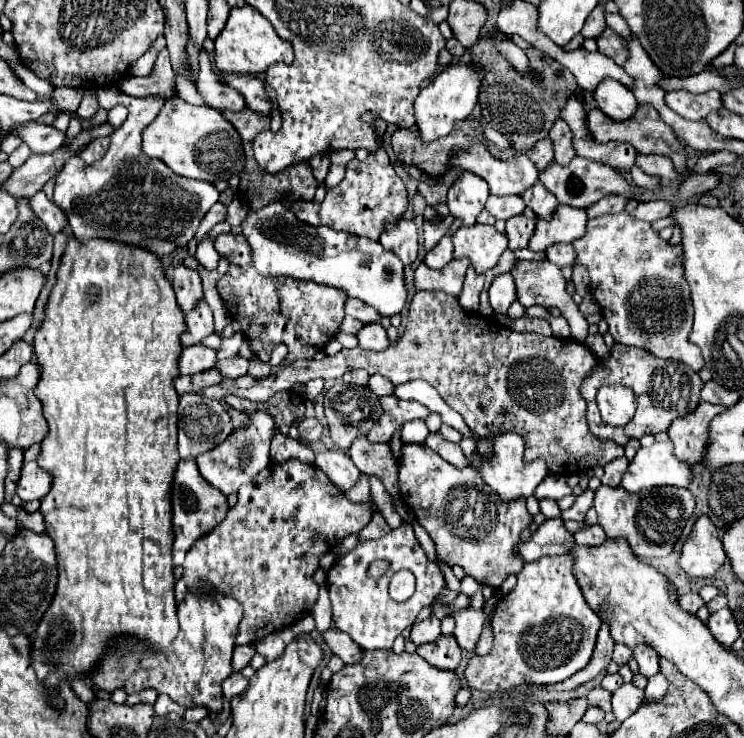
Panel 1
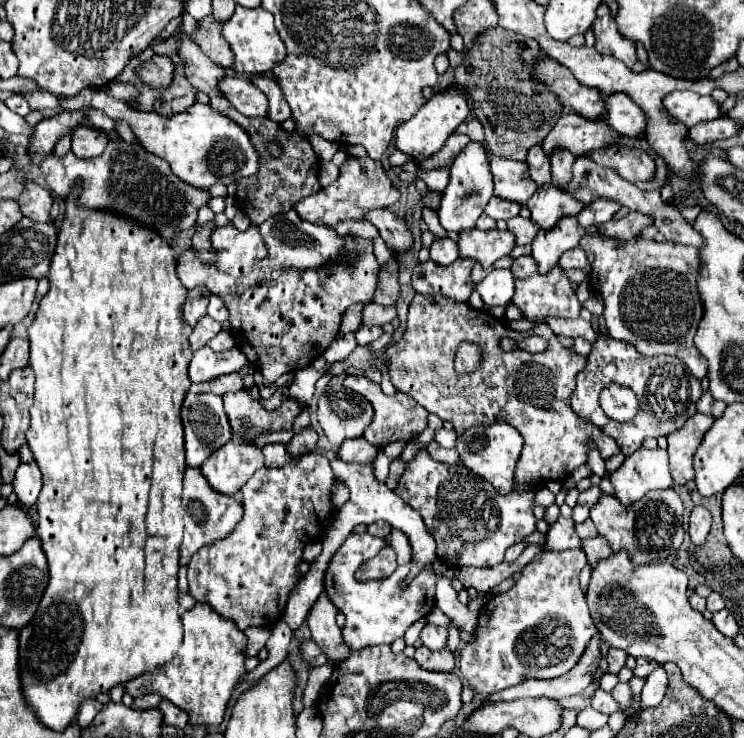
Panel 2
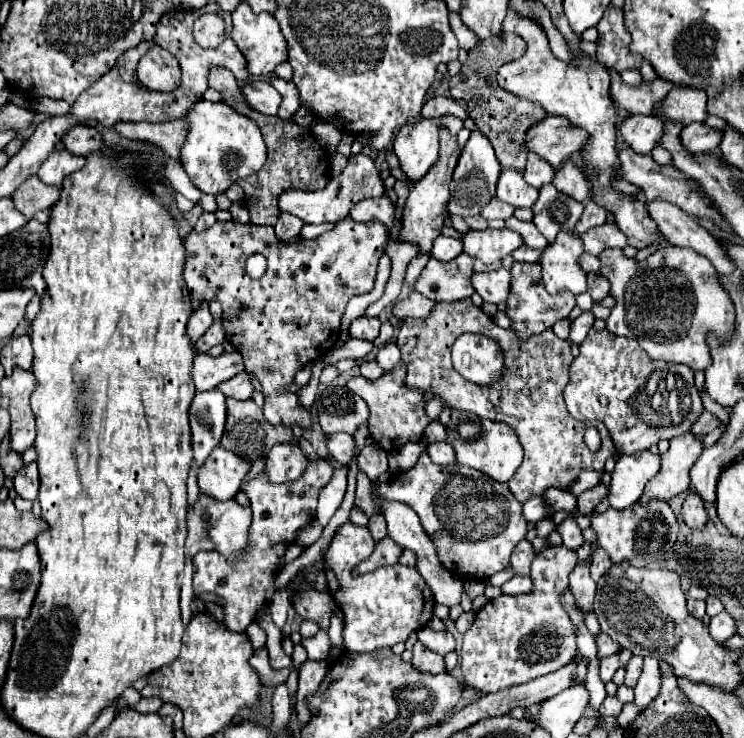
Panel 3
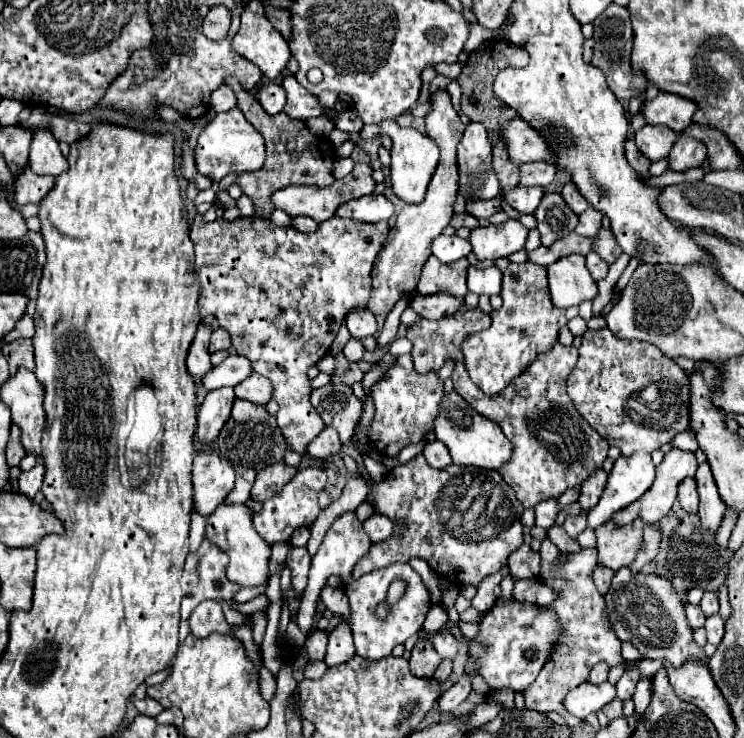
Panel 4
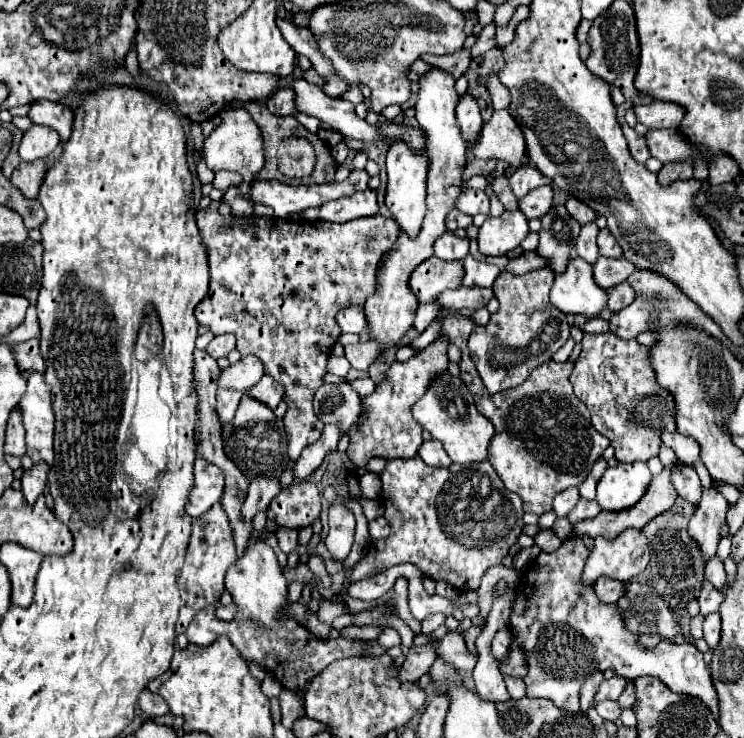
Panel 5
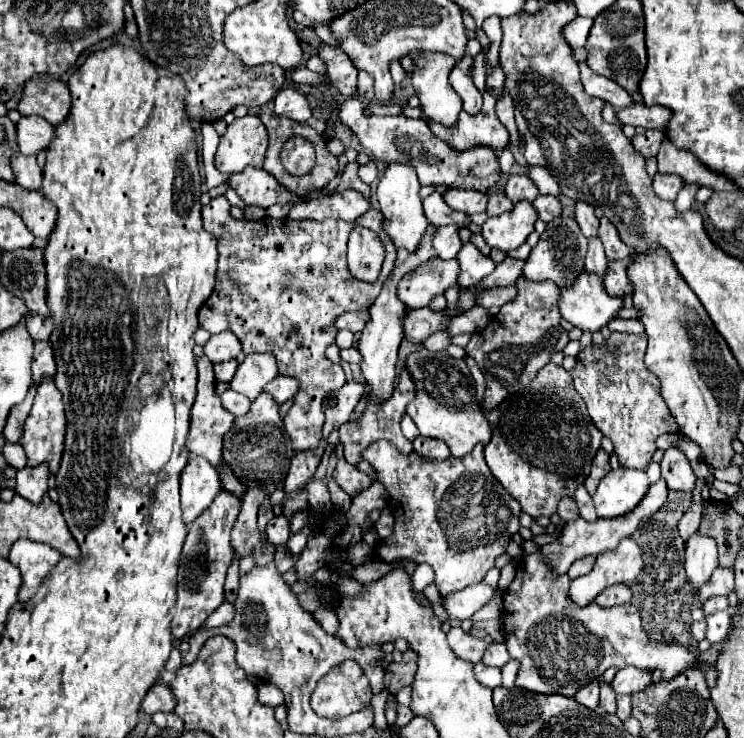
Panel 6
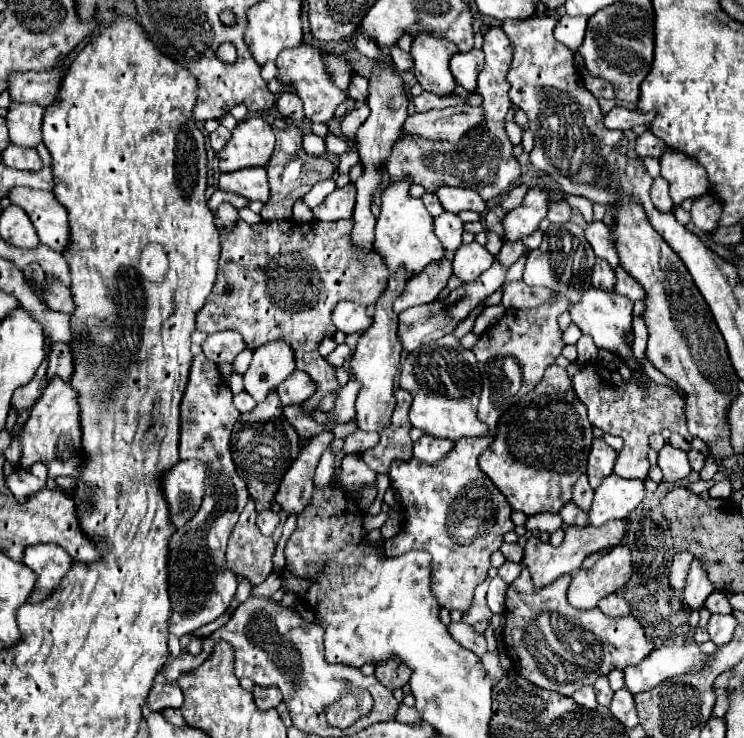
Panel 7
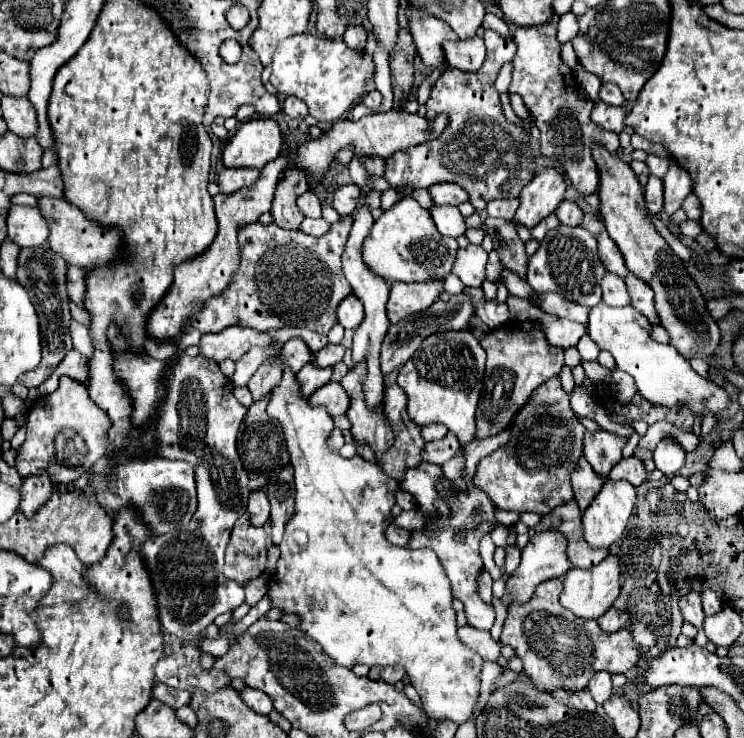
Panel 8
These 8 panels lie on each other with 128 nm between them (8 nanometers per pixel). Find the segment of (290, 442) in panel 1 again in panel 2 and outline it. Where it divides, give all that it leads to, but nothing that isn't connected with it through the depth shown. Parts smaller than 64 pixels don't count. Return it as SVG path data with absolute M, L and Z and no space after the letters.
M270 442L270 444L266 444L264 448L262 448L262 454L264 454L264 464L268 466L268 468L280 468L280 466L284 466L286 462L288 462L288 454L286 454L286 450L284 450L284 444L274 444L274 442Z

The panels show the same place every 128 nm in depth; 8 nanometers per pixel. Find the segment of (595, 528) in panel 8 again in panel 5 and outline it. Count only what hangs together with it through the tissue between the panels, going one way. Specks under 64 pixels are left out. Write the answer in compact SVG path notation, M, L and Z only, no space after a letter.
M646 462L616 464L604 472L596 488L596 502L606 512L632 508L646 492L652 476Z

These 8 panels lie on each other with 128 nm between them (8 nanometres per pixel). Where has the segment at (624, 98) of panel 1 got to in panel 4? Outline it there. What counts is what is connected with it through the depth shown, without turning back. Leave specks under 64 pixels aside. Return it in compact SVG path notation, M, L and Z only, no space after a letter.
M646 124L642 130L634 134L638 150L650 160L664 160L668 158L674 142L676 132L668 130L668 126L650 126Z

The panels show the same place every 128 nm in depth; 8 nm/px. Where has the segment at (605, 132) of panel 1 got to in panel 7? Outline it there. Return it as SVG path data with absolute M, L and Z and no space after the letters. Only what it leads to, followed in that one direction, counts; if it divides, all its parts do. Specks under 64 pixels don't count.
M452 106L444 110L428 110L424 114L412 114L406 118L400 134L402 136L422 136L428 140L460 140L468 130L484 122L484 112L480 106Z

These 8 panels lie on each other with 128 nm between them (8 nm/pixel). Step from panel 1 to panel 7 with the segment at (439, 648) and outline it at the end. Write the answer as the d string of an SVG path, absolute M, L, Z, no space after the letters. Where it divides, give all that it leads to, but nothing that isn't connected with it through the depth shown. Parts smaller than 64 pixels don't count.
M386 660L386 662L380 662L374 670L374 676L390 690L394 688L402 688L408 678L410 678L410 668L404 664L404 662L396 662L396 660Z

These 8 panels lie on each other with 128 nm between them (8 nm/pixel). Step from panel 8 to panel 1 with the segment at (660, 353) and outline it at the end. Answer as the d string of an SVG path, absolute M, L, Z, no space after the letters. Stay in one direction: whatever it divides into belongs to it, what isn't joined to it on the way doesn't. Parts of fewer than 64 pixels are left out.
M558 206L550 222L536 220L534 236L530 238L528 248L532 252L546 252L552 244L572 244L586 232L586 212L582 208Z

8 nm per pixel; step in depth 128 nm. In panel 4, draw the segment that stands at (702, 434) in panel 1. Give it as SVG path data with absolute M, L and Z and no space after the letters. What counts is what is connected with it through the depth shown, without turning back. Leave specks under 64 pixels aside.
M672 448L666 456L664 456L664 462L656 468L656 478L654 478L654 484L650 486L648 492L644 492L642 498L638 498L638 502L634 502L632 506L626 506L624 510L618 510L608 522L614 522L616 526L624 526L624 524L632 524L636 518L640 518L642 522L648 522L648 524L656 524L662 516L666 516L676 500L676 494L678 494L678 484L688 478L688 476L694 476L696 474L696 468L698 468L698 462L696 462L696 456L692 452L684 452L684 450L678 450L678 448Z

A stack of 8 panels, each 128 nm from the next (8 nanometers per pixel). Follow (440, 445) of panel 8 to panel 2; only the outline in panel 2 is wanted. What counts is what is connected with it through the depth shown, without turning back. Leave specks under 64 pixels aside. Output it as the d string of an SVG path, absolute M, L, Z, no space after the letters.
M430 442L428 446L428 454L438 460L438 462L444 462L444 464L458 464L460 458L458 458L458 452L454 448L442 448L438 442Z

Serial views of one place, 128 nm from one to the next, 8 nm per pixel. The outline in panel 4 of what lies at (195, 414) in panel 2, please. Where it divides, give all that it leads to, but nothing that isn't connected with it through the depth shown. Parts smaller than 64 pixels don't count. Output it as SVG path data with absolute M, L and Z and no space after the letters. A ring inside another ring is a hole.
M220 388L208 392L198 412L198 436L204 444L210 444L212 440L218 438L222 426L230 418L234 398L236 396L232 388ZM192 512L192 524L190 524L190 550L196 550L198 544L204 540L206 530L206 518Z

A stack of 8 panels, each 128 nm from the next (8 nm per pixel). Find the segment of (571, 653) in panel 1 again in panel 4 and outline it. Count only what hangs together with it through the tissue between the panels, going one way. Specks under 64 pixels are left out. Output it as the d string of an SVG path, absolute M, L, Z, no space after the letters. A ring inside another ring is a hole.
M510 602L506 606L492 606L480 622L480 634L470 642L468 652L478 658L480 674L492 688L528 688L548 660L554 642L558 640L560 622L550 610L540 610L532 604ZM482 642L488 648L482 648ZM462 676L450 690L446 690L446 692L442 692L442 696L438 698L438 702L436 702L436 706L438 706L438 710L442 712L442 714L446 714L446 712L452 712L452 710L456 710L456 706L460 706L462 702L464 702L464 698L468 696L468 692L470 692L470 688L472 688L472 682L470 682L470 676Z

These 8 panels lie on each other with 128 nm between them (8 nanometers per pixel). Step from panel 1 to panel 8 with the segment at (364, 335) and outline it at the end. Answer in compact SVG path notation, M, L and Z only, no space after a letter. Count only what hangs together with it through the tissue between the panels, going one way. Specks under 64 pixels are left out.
M354 294L346 296L338 306L338 322L344 328L358 328L362 320L364 320L364 310L360 300Z

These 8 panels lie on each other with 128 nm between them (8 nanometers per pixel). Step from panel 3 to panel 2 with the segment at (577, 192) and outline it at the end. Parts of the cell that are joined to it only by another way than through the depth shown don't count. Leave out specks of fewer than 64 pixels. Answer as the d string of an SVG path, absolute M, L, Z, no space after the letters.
M556 150L550 156L552 162L552 184L558 188L566 188L568 182L572 180L572 164L576 156L570 154L568 150Z

